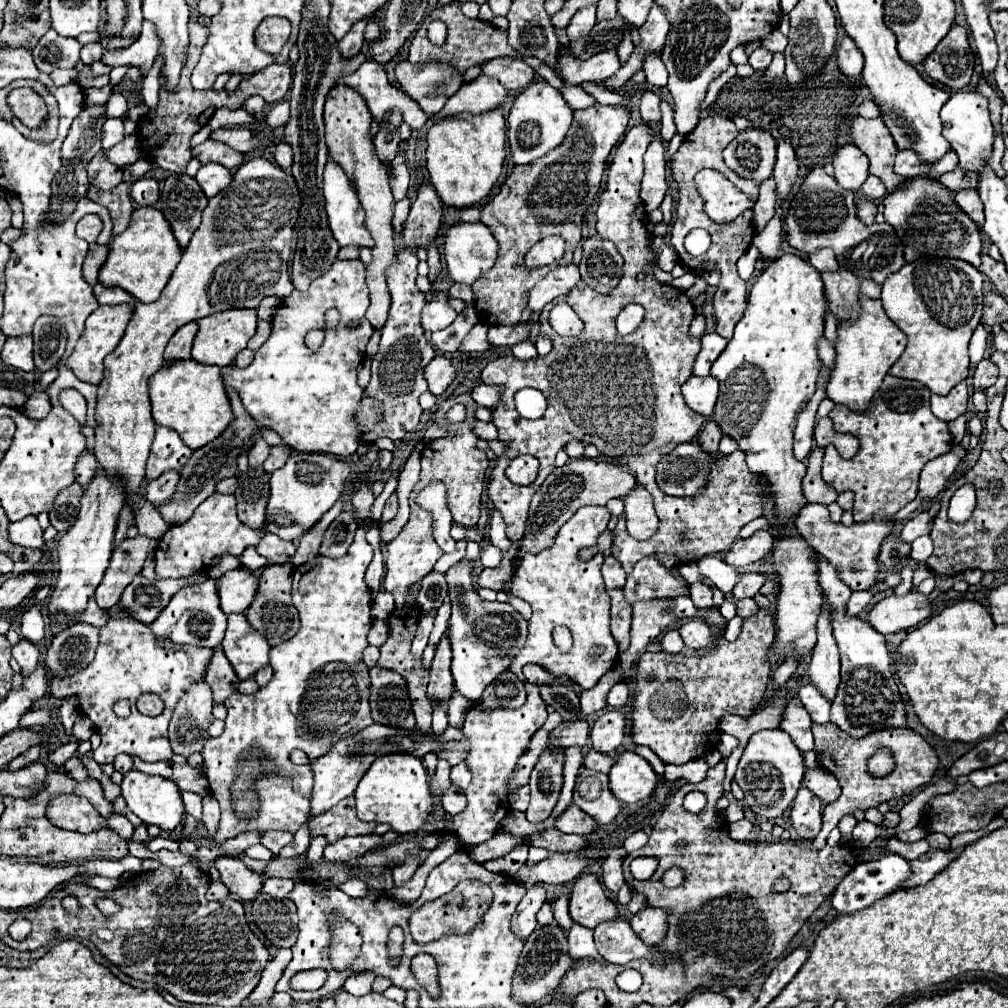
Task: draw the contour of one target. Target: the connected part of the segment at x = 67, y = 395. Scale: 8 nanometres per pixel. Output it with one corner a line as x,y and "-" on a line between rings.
66,389
61,392
59,400
61,405
69,413
73,414
79,423
82,423
81,425
83,434
86,436
86,438
90,438
88,439
88,446
93,446
92,443
94,443
94,429
85,424
87,403
84,397
75,389

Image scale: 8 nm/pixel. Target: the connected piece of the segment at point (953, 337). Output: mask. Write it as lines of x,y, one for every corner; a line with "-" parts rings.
918,258
882,284
888,318
908,336
908,346
890,368
896,378
918,380
934,394
948,394
968,376
968,342
982,316
982,274
958,258

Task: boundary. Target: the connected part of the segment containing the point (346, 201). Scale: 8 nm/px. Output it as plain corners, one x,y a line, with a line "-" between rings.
328,160
324,170
324,202
330,230
340,246
372,246
372,238
364,228
364,210
358,202
354,186
342,168

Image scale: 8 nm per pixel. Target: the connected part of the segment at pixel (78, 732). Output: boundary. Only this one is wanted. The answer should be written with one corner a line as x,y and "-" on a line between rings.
78,714
74,728
72,728
72,738
74,740
90,740
92,732
94,732
94,724
90,724
90,718

